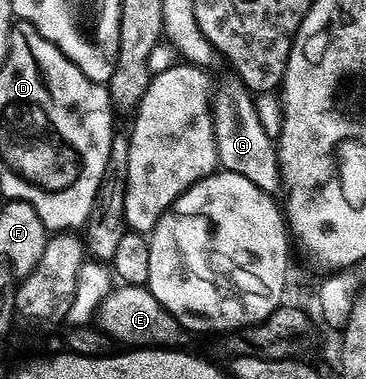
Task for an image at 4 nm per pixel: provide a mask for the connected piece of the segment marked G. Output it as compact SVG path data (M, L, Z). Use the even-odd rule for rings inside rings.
M229 77L212 91L212 116L214 119L214 141L218 154L218 167L223 171L238 173L252 181L260 189L274 193L279 190L278 148L275 140L264 133L260 119L256 117L254 100L242 80Z

